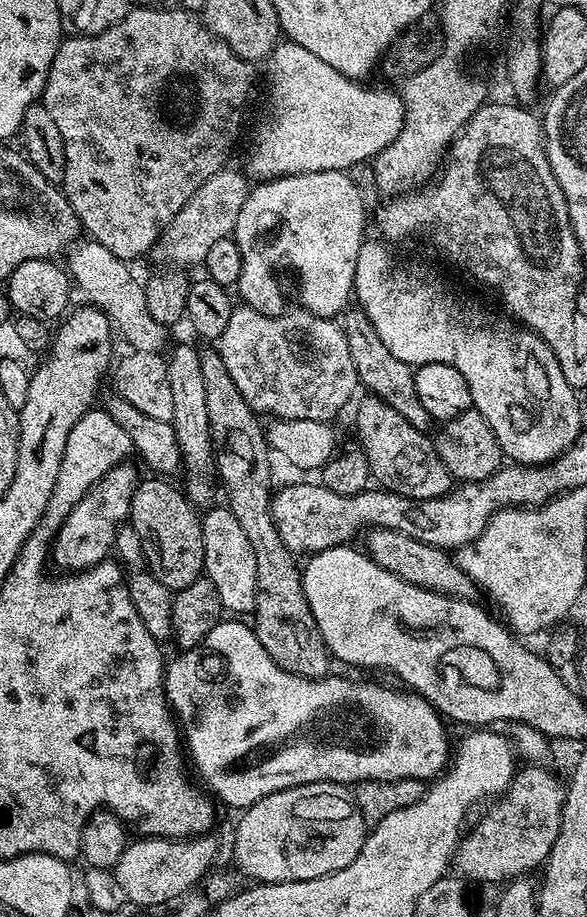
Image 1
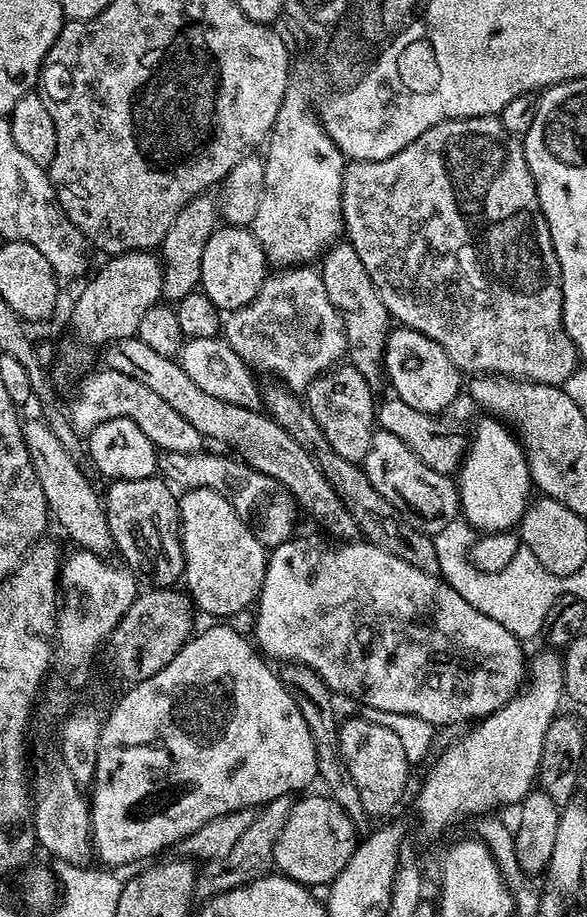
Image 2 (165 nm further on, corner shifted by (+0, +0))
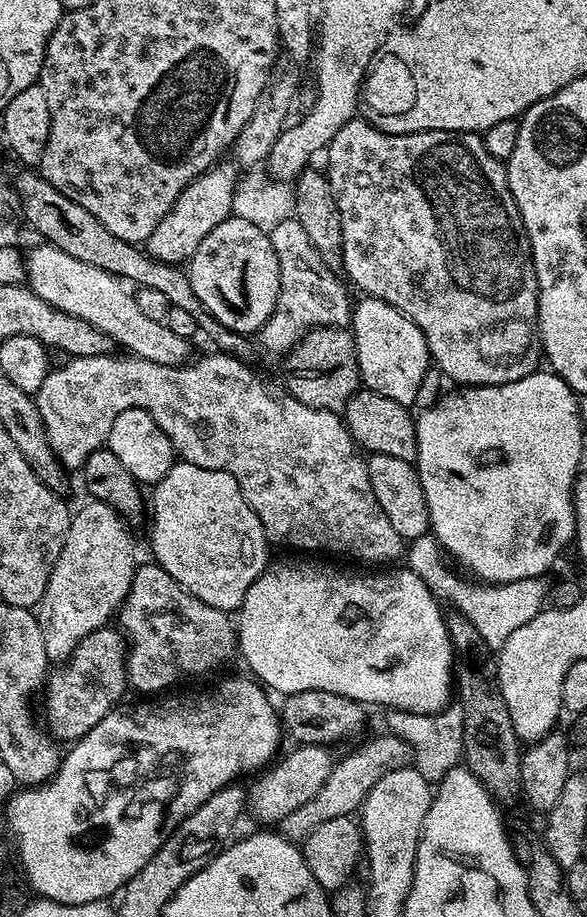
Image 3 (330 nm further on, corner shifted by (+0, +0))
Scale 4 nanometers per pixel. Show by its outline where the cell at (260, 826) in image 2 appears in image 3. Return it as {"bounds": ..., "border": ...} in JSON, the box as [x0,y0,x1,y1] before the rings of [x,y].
{"bounds":[278,734,413,842],"border":[[[393,734],[385,735],[374,737],[365,748],[358,749],[357,752],[346,757],[341,764],[339,761],[333,767],[330,778],[326,780],[322,790],[318,790],[318,794],[310,798],[306,806],[298,806],[298,810],[286,814],[286,818],[278,825],[279,831],[289,840],[300,842],[307,837],[309,832],[322,826],[322,822],[330,822],[332,818],[342,818],[359,813],[374,782],[378,782],[378,778],[382,778],[388,772],[405,767],[413,759],[412,749],[408,744]]]}

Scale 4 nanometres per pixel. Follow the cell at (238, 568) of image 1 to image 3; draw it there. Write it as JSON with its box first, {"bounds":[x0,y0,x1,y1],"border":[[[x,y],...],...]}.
{"bounds":[151,462,270,613],"border":[[[176,462],[166,474],[166,478],[154,485],[151,492],[151,559],[194,598],[201,599],[207,606],[220,608],[226,613],[235,613],[246,598],[246,590],[254,586],[254,582],[270,563],[268,535],[264,533],[258,514],[254,514],[250,502],[246,502],[236,479],[229,472],[222,470],[210,470],[202,466]]]}

